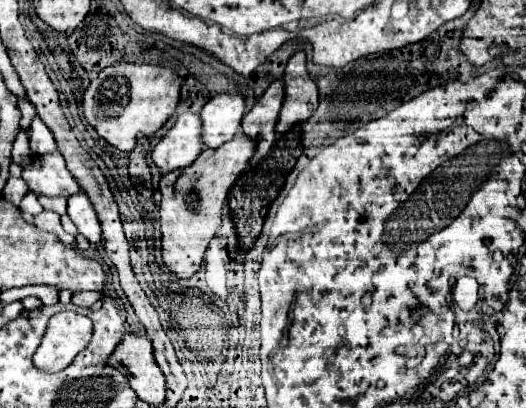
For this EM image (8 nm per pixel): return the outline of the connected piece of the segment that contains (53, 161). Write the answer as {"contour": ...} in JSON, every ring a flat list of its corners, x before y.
{"contour":[[58,151,50,155,34,157,32,165,22,171,22,179,26,181,29,192,22,200,20,209,33,216,43,211,39,202,40,195,70,197,80,191,80,185,66,169,66,163]]}

